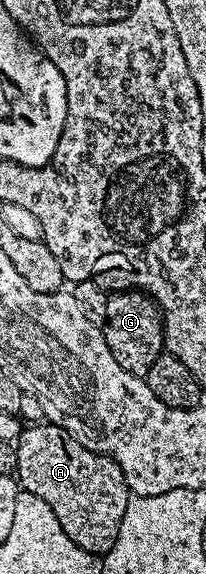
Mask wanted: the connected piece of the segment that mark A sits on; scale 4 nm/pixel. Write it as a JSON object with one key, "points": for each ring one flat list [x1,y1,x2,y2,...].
{"points":[[43,421,33,425,23,426,22,432,16,440,18,449,18,470,16,478,21,490,40,497,56,513,56,521,60,521,60,529,80,545,88,553,99,557,105,556,112,549,116,537,120,533,120,521,124,521,124,509,128,509,128,501,132,492,124,481,124,473,120,473,120,465,107,455,98,455,92,449,80,445,76,437,68,434,63,427]]}

